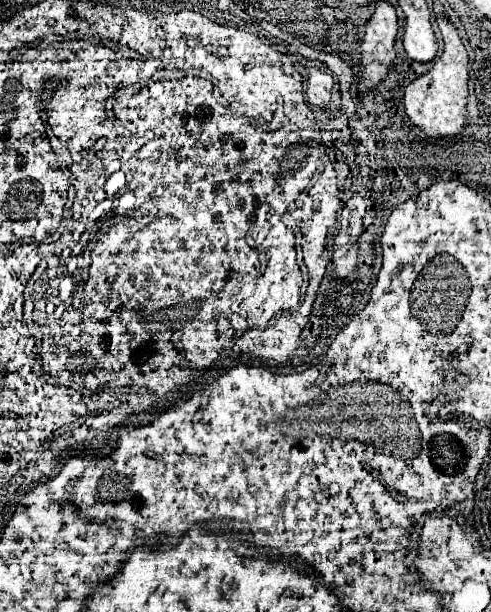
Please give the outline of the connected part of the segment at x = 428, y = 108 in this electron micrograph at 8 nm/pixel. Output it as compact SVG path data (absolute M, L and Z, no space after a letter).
M439 18L437 26L441 30L443 38L443 56L433 64L433 68L421 76L417 76L407 88L403 96L405 112L411 118L415 126L419 126L427 136L431 138L445 138L455 136L465 126L465 114L467 114L467 82L469 82L469 70L467 70L467 52L465 46L449 18Z

